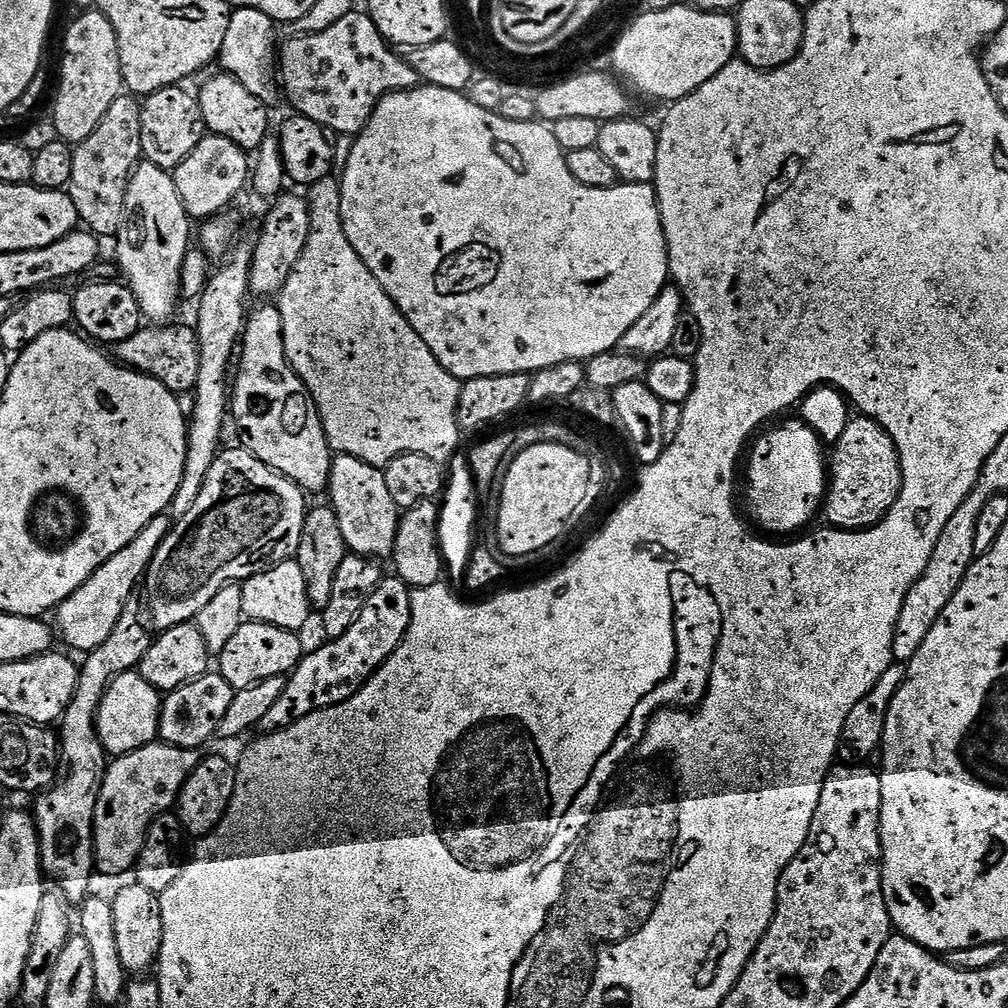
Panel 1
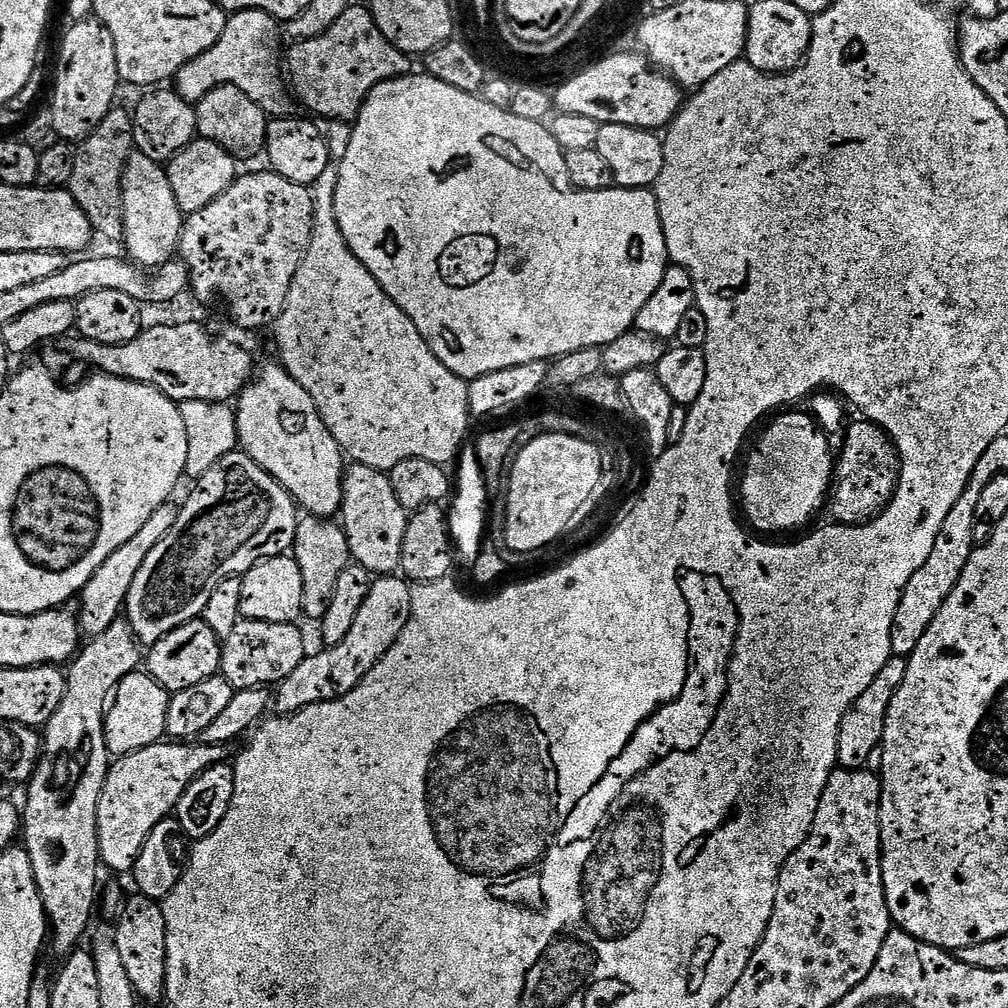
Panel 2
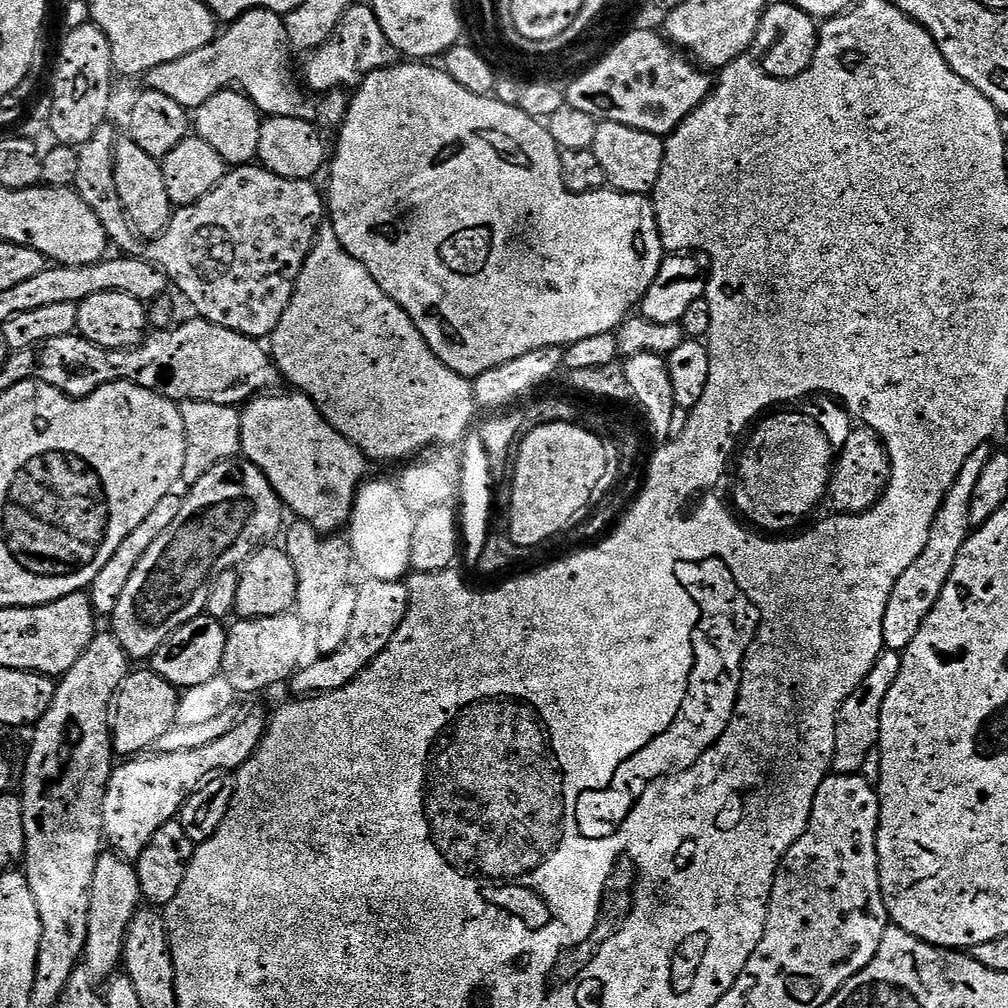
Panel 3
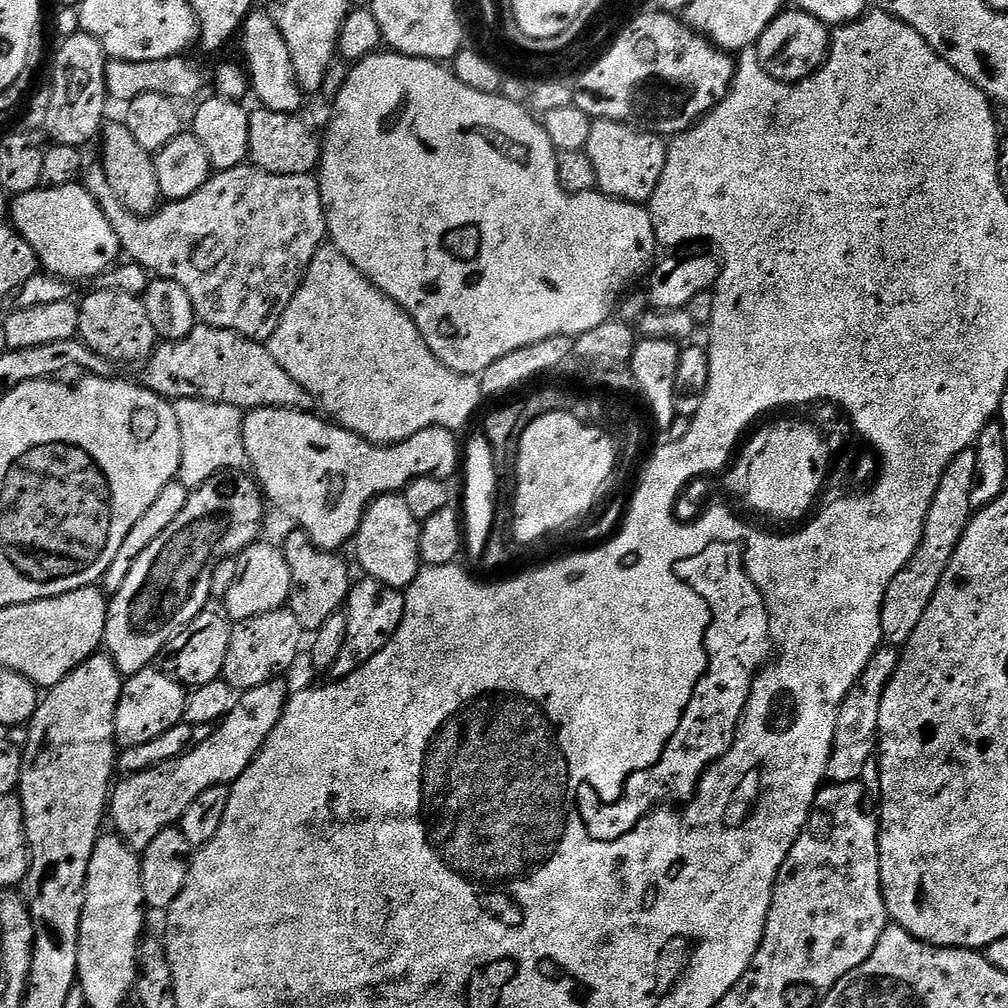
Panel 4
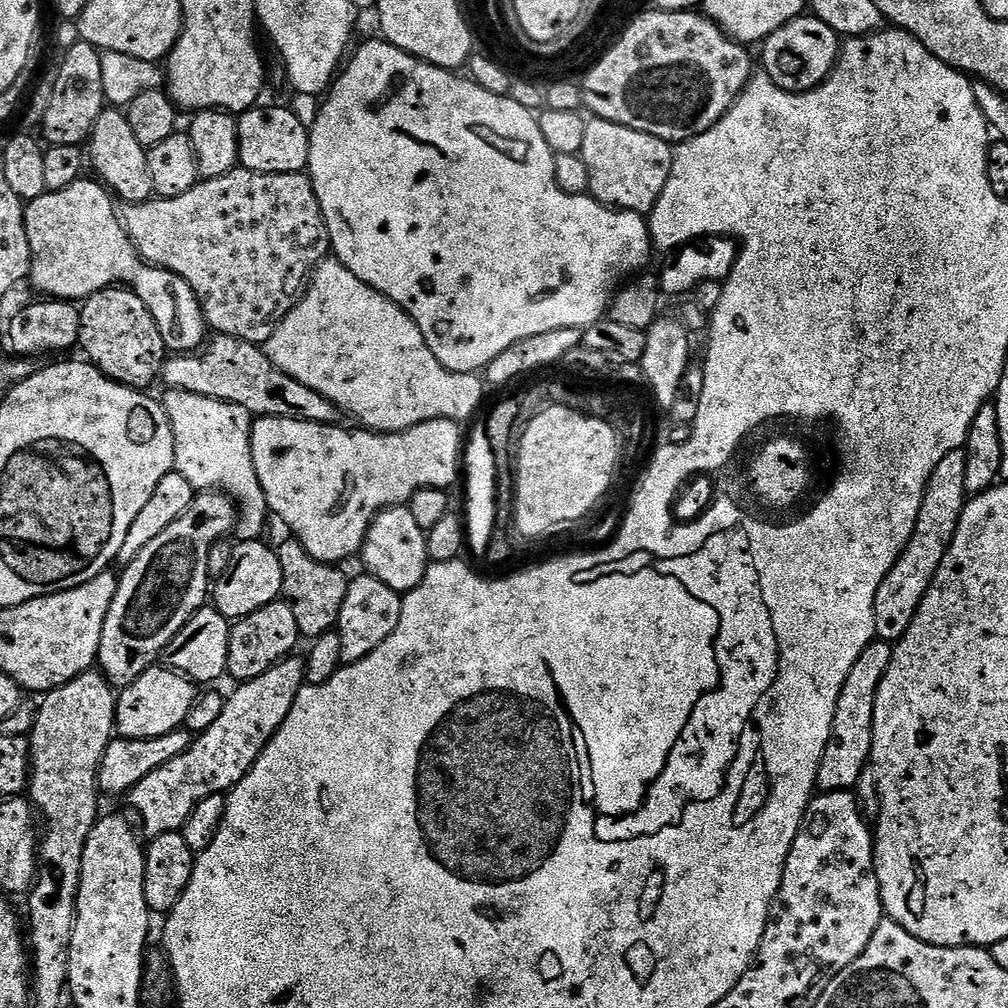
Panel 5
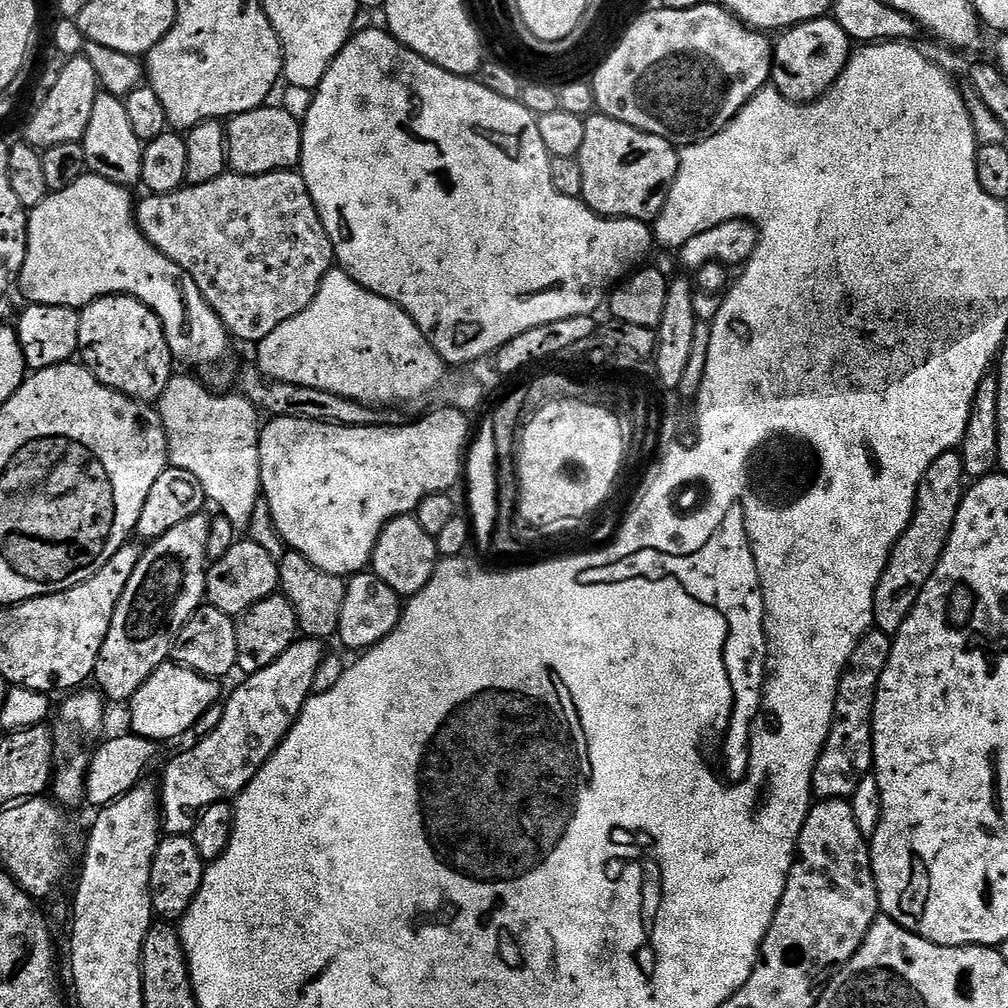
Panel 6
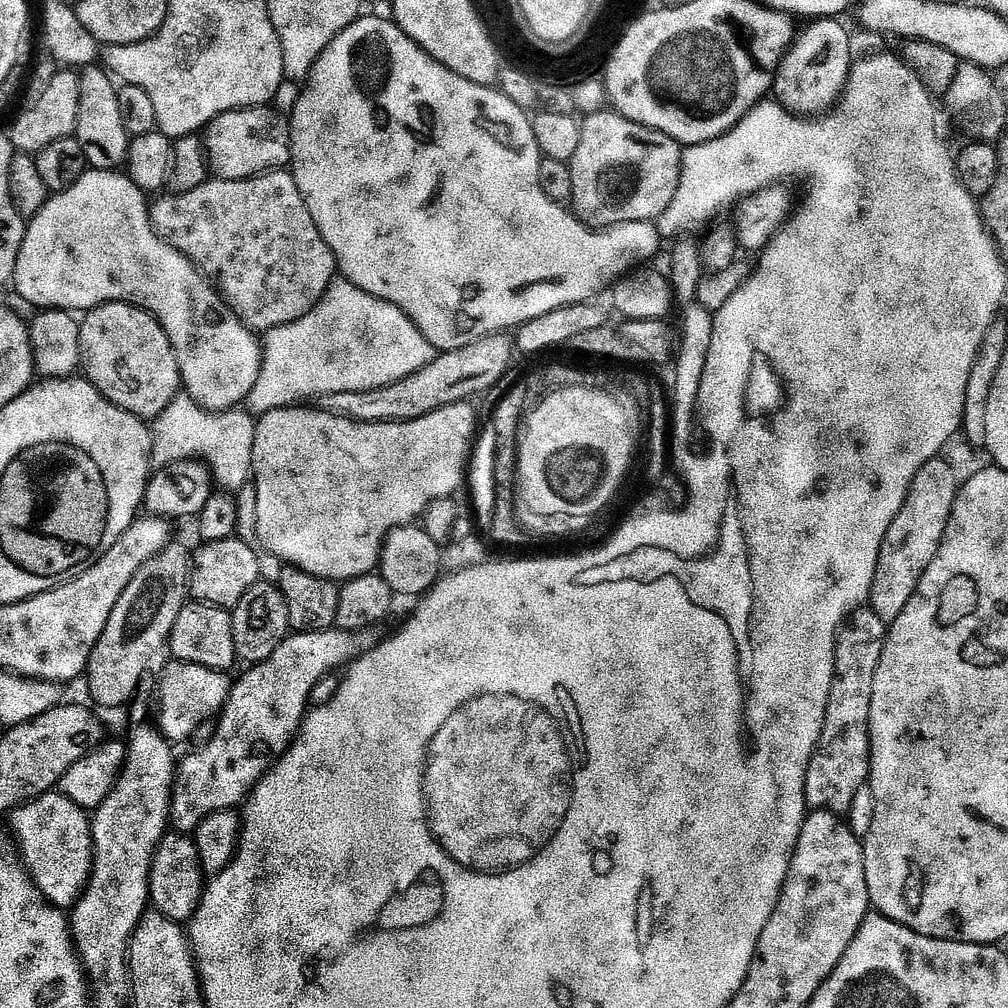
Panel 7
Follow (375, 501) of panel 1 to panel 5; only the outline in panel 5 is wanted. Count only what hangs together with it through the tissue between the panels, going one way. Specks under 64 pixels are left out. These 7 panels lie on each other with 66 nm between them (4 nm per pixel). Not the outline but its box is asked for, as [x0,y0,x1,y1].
[363,506,428,594]

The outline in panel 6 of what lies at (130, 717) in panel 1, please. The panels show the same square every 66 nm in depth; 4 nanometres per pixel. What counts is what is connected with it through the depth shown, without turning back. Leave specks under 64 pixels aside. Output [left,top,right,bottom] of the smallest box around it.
[131,662,221,742]

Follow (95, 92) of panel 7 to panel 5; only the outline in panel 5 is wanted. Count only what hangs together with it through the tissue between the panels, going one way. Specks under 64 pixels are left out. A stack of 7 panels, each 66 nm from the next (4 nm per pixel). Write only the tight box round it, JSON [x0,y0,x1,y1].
[86,110,153,204]

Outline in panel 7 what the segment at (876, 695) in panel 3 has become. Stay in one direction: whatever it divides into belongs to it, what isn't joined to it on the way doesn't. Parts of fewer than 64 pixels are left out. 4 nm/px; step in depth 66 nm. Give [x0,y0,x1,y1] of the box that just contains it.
[804,610,888,814]

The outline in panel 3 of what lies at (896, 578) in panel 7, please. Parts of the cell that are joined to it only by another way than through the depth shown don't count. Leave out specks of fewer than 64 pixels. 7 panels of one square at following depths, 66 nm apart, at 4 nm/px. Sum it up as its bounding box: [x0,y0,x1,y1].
[882,447,990,653]

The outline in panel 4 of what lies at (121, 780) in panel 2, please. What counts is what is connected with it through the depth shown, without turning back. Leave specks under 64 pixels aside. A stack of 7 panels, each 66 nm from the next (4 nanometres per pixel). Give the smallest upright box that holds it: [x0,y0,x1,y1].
[110,678,290,854]

